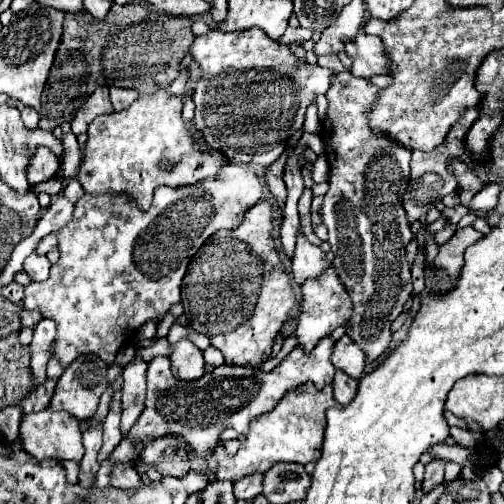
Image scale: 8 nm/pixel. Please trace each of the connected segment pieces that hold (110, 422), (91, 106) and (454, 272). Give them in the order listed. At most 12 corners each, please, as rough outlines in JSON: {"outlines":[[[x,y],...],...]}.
{"outlines":[[[120,402],[110,404],[104,420],[104,444],[98,462],[106,460],[120,444]],[[106,86],[96,88],[70,122],[72,132],[84,134],[98,116],[112,112]],[[456,230],[426,268],[426,292],[452,288],[464,250],[484,234]]]}

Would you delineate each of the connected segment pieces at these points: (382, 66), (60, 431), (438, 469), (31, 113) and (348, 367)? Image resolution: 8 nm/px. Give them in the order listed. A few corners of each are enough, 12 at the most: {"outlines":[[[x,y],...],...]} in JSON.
{"outlines":[[[360,32],[346,44],[352,74],[392,74],[380,36]],[[24,414],[18,440],[38,460],[84,456],[78,418]],[[444,460],[425,467],[421,484],[428,494],[444,482]],[[32,106],[22,110],[26,128],[38,128],[40,114]],[[348,334],[336,342],[332,364],[348,376],[364,374],[366,354]]]}

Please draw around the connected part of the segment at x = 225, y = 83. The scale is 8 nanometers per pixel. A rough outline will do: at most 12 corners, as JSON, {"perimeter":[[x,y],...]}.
{"perimeter":[[260,28],[194,38],[194,124],[270,166],[336,72]]}

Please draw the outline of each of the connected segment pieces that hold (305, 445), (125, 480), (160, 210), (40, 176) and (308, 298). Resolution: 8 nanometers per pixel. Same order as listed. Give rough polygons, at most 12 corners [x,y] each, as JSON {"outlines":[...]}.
{"outlines":[[[332,386],[290,390],[250,422],[236,454],[218,446],[216,480],[278,462],[316,462]],[[116,468],[112,486],[120,490],[138,490],[142,480],[138,472]],[[262,178],[84,194],[24,306],[50,358],[114,364],[180,302],[196,250],[238,228]],[[38,146],[26,168],[30,186],[54,178],[60,160]],[[334,266],[302,284],[298,344],[310,352],[350,320]]]}

